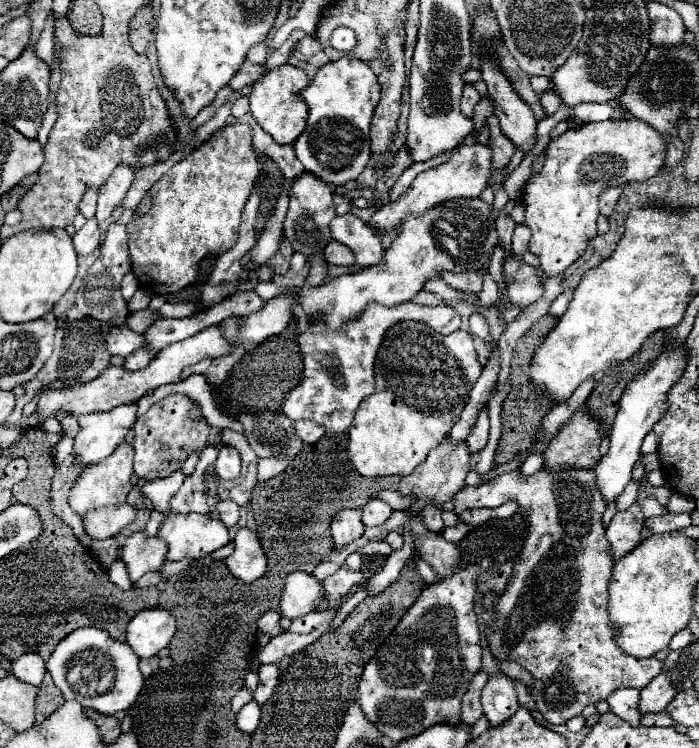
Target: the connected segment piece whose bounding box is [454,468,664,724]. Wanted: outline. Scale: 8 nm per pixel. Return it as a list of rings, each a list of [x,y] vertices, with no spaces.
[[[542,468],[532,476],[522,476],[520,470],[500,474],[482,486],[462,488],[456,494],[454,512],[460,514],[468,508],[498,508],[506,502],[516,502],[516,506],[530,516],[530,538],[524,540],[522,562],[516,566],[510,586],[498,598],[494,618],[486,628],[494,660],[512,660],[532,674],[534,682],[528,690],[540,714],[550,724],[564,724],[578,716],[588,704],[606,700],[622,686],[638,690],[648,686],[652,678],[662,672],[664,664],[656,656],[632,658],[624,654],[620,646],[616,646],[616,630],[612,630],[612,620],[608,618],[608,582],[612,578],[614,558],[608,554],[602,520],[606,502],[600,498],[600,490],[596,490],[596,472],[584,468],[550,472]]]

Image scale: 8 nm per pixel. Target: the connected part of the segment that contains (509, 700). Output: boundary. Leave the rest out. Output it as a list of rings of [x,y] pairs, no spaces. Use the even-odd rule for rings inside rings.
[[[504,676],[490,678],[482,690],[482,706],[490,728],[502,726],[518,710],[518,700],[512,682]]]

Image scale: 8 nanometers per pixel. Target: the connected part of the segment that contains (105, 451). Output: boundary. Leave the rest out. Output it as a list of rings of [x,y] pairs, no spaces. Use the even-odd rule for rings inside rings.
[[[136,402],[134,404],[128,404],[128,406],[118,406],[116,410],[110,410],[110,412],[96,412],[96,414],[86,414],[86,416],[80,416],[78,418],[78,424],[80,424],[80,432],[78,436],[74,438],[74,452],[72,456],[68,456],[62,464],[56,466],[56,476],[52,480],[52,506],[54,506],[54,514],[58,518],[62,518],[76,534],[79,542],[85,548],[91,548],[93,539],[84,532],[84,526],[82,526],[82,518],[70,510],[68,506],[68,492],[74,484],[74,480],[78,478],[78,474],[88,466],[88,464],[96,464],[100,460],[104,460],[106,456],[110,456],[114,452],[114,448],[126,438],[128,430],[132,428],[132,424],[136,422]]]

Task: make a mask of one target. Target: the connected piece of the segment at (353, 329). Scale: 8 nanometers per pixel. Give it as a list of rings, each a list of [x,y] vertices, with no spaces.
[[[404,302],[400,306],[376,306],[368,304],[368,310],[356,318],[356,322],[348,322],[344,330],[328,330],[320,318],[310,322],[310,328],[300,334],[298,344],[302,352],[302,382],[290,388],[284,402],[280,404],[280,396],[274,396],[272,410],[280,410],[290,420],[314,420],[326,428],[330,434],[346,432],[354,420],[354,412],[360,402],[374,392],[374,360],[384,340],[386,332],[402,320],[420,320],[426,326],[434,328],[440,334],[452,334],[460,328],[460,314],[450,306],[420,306],[414,302]]]

